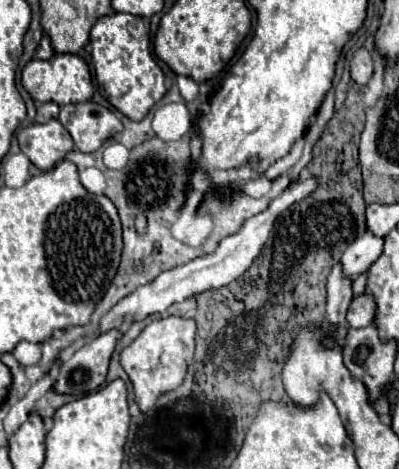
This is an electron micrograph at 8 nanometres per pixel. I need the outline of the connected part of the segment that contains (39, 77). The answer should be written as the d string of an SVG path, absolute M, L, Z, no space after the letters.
M53 55L47 61L41 59L31 59L23 73L21 73L21 85L23 89L37 101L37 103L57 103L57 105L69 105L69 103L85 103L93 95L93 83L91 83L91 73L89 65L77 57L77 55Z

